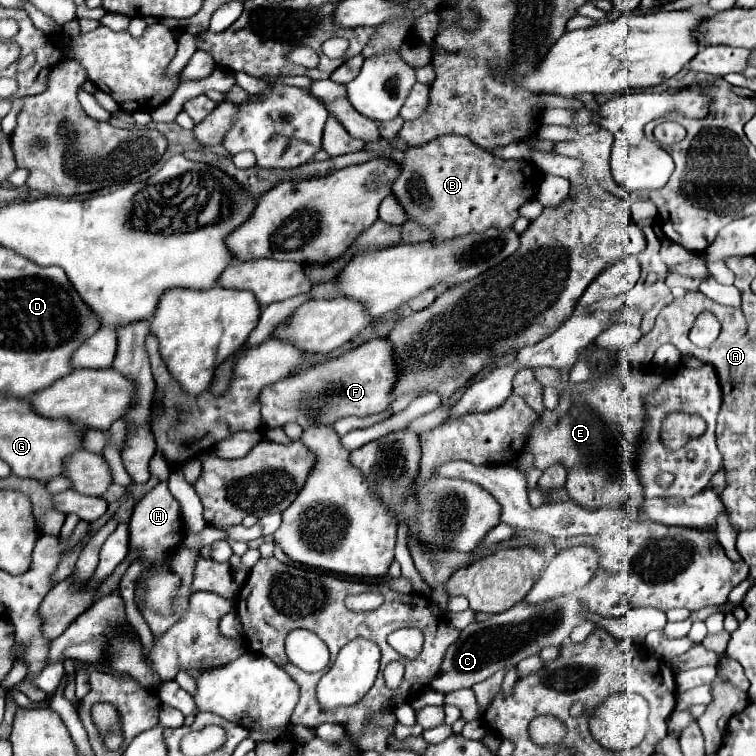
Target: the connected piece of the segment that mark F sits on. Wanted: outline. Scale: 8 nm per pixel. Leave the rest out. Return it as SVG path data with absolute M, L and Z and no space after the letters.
M387 338L371 340L335 360L299 370L297 374L267 386L259 396L263 426L275 428L287 422L297 422L303 430L307 430L315 424L333 426L345 416L377 414L393 404L397 376L399 370L393 356L393 344Z

